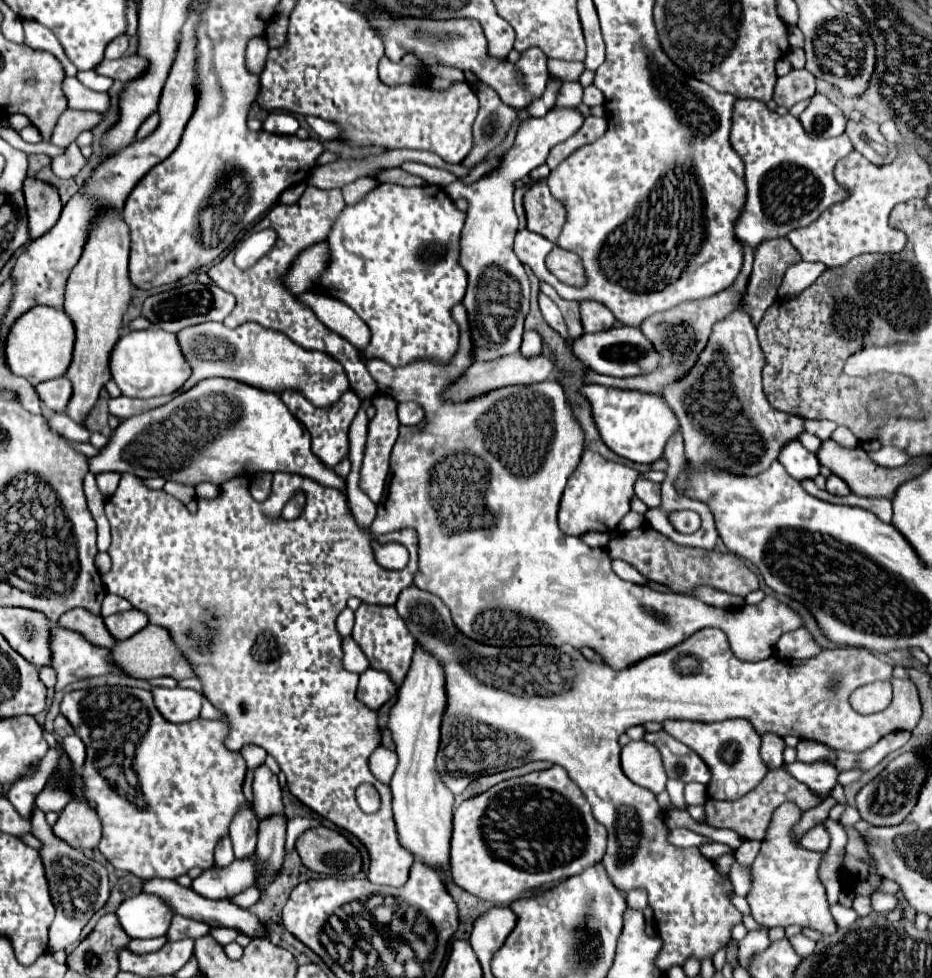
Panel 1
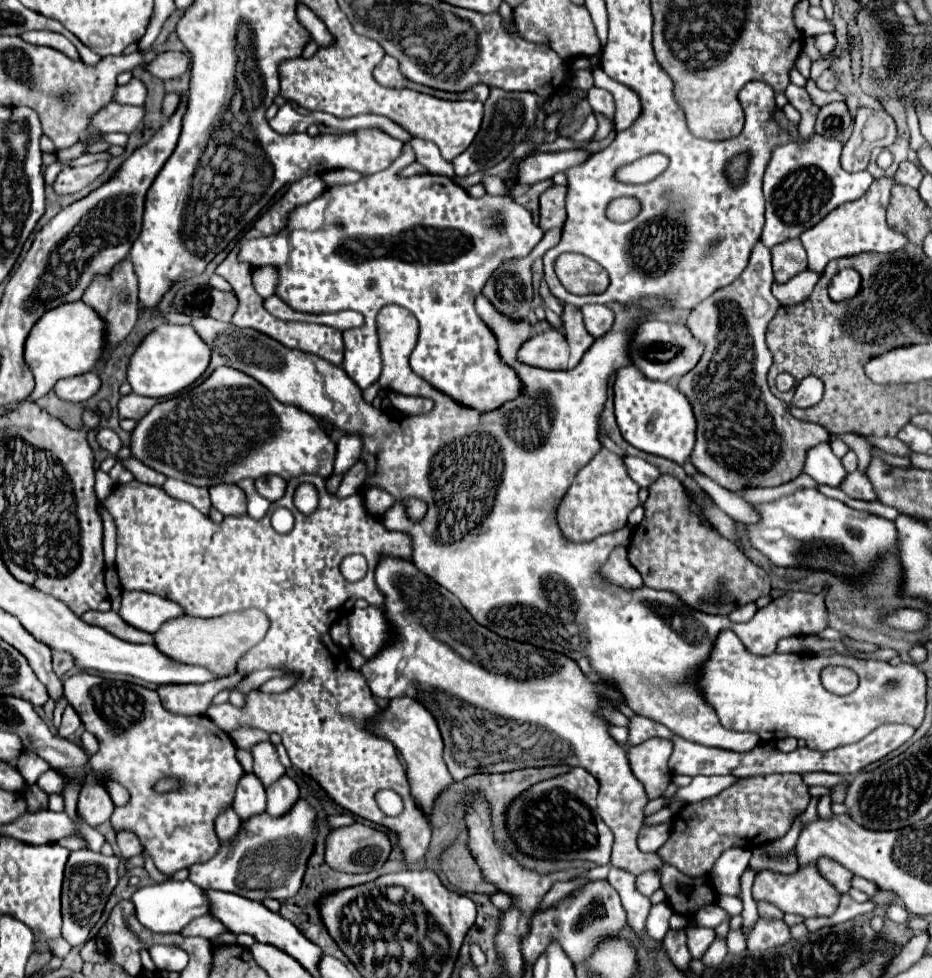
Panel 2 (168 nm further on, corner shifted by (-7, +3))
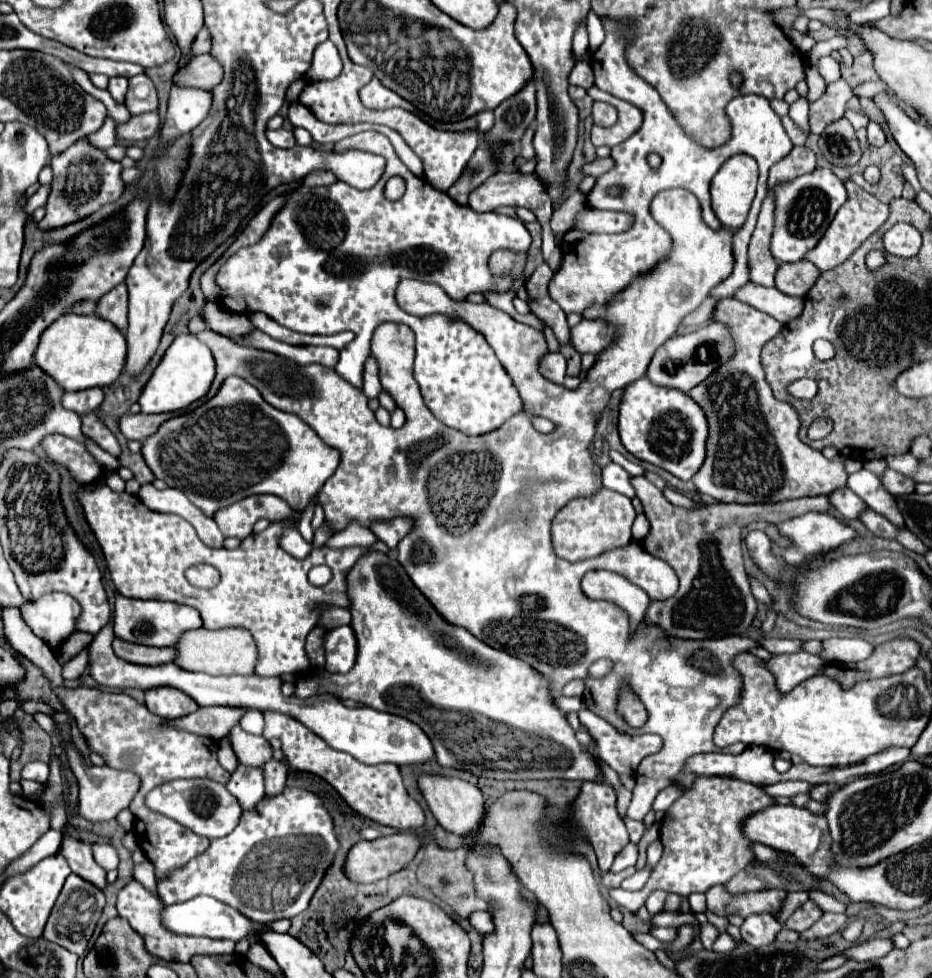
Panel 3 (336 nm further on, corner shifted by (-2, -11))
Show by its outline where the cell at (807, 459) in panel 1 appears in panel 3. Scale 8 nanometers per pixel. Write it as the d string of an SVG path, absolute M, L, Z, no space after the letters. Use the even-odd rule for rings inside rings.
M840 488L840 490L834 490L830 494L830 500L834 504L834 508L846 518L846 520L860 520L860 514L864 510L868 510L866 502L856 496L850 488Z

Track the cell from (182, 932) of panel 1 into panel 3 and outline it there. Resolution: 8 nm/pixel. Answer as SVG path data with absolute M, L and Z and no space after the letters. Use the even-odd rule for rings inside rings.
M130 880L120 892L118 892L118 916L126 918L130 922L130 926L142 936L146 950L156 956L162 958L166 962L190 962L192 956L196 954L230 954L234 952L234 942L230 940L210 940L210 938L200 938L200 936L180 936L180 934L170 934L164 926L162 926L162 906L164 902L150 890L146 890L140 882Z

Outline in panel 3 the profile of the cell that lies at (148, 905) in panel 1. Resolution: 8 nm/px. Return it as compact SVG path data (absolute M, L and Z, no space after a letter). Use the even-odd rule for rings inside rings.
M198 896L198 898L192 898L188 902L182 902L182 904L166 906L164 912L162 912L162 922L174 934L228 938L228 940L234 940L234 942L252 940L252 938L258 938L260 934L272 930L268 924L250 922L250 918L246 918L244 914L238 914L238 910L234 910L232 906L226 906L226 904L222 904L222 902L218 902L216 898L210 898L210 896Z

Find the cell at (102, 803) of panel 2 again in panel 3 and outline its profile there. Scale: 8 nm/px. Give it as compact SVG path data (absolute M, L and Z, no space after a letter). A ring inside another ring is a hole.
M70 744L66 748L70 768L78 780L80 788L80 814L88 820L112 820L120 810L126 810L140 788L138 774L130 770L114 770L112 766L86 766L80 752Z

